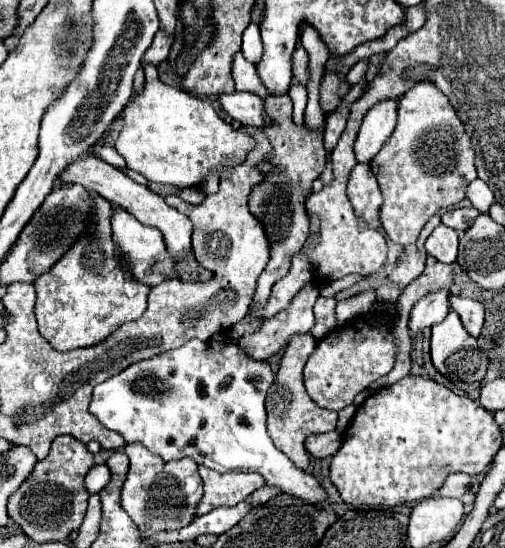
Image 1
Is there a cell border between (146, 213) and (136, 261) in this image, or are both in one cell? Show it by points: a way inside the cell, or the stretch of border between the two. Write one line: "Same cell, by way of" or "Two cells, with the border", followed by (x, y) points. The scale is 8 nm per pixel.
Two cells, with the border (111, 202), (126, 209), (143, 225), (158, 229), (163, 234), (163, 239), (171, 259), (176, 264)

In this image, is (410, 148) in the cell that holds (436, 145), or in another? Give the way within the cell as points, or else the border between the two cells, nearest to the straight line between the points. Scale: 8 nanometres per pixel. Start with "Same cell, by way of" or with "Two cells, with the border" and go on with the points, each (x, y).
Same cell, by way of (424, 137)

